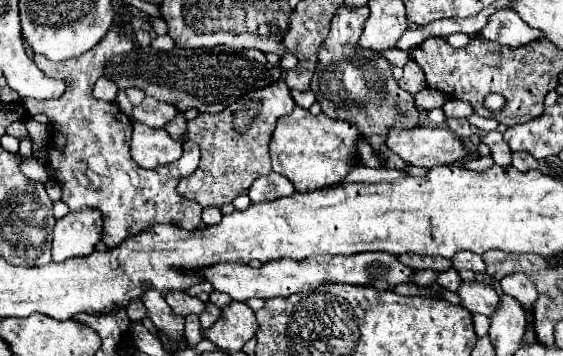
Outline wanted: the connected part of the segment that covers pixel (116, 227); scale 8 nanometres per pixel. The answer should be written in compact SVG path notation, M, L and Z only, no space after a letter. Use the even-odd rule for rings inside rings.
M111 28L103 40L93 46L89 52L73 58L73 60L65 60L65 62L51 62L45 56L33 56L35 64L39 66L39 70L43 70L43 74L47 78L55 78L55 80L65 80L65 92L59 98L53 100L27 100L27 112L31 114L47 114L49 116L49 126L53 128L53 136L51 136L51 144L49 144L49 168L53 170L53 178L61 188L61 200L69 206L71 212L83 210L83 208L95 208L101 212L103 216L103 242L113 248L117 244L121 244L121 240L135 236L141 230L151 228L153 224L177 224L183 226L187 230L199 228L201 224L201 206L197 202L185 200L179 192L177 192L177 184L183 176L191 176L197 170L199 164L199 148L193 140L183 142L183 156L179 158L179 162L171 162L165 166L161 166L159 170L145 170L141 168L137 162L133 162L131 152L129 152L129 144L131 144L131 130L133 124L131 120L119 110L117 104L111 102L103 102L103 100L95 100L91 94L93 84L97 82L97 78L103 74L105 64L123 52L129 52L133 48L133 40L127 38L125 34L117 32L115 28Z

